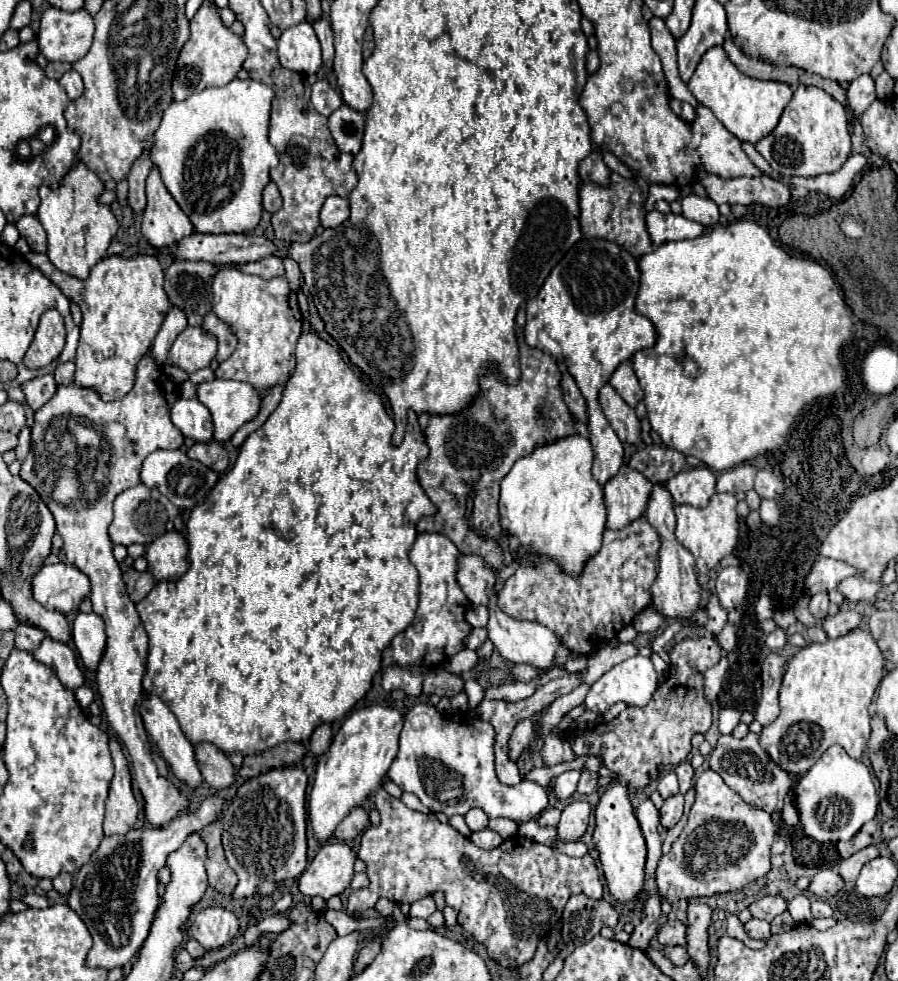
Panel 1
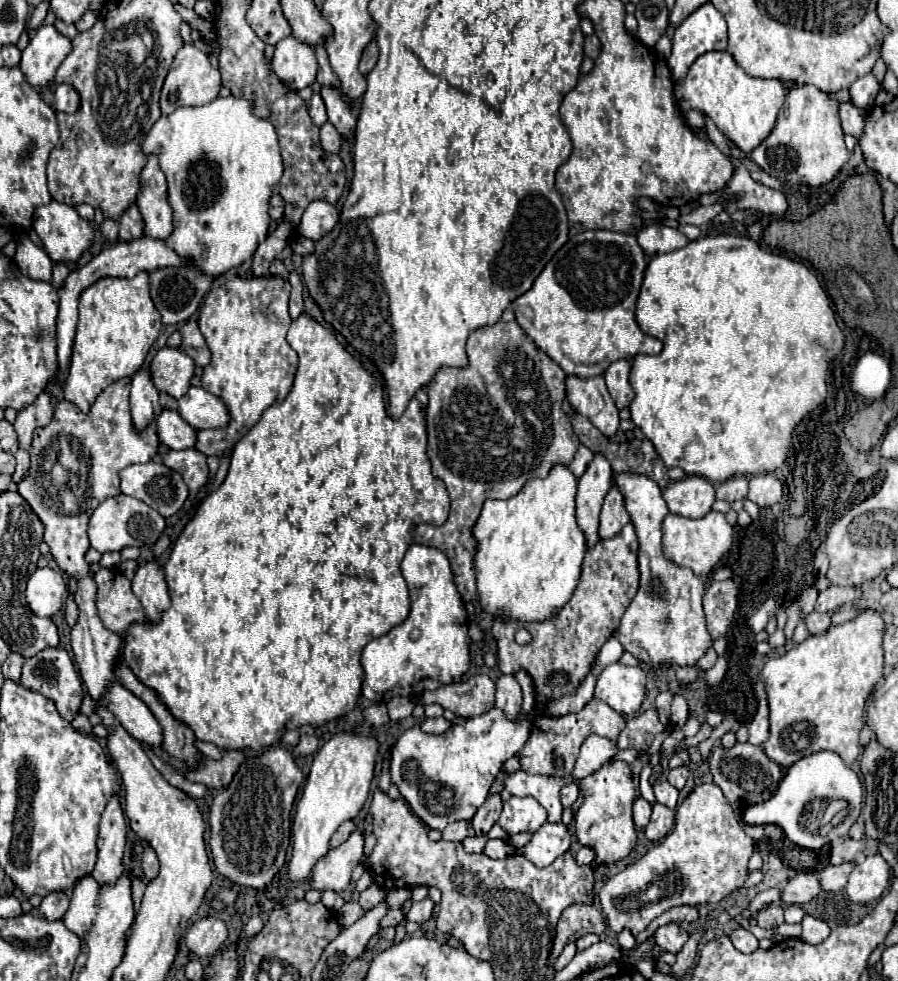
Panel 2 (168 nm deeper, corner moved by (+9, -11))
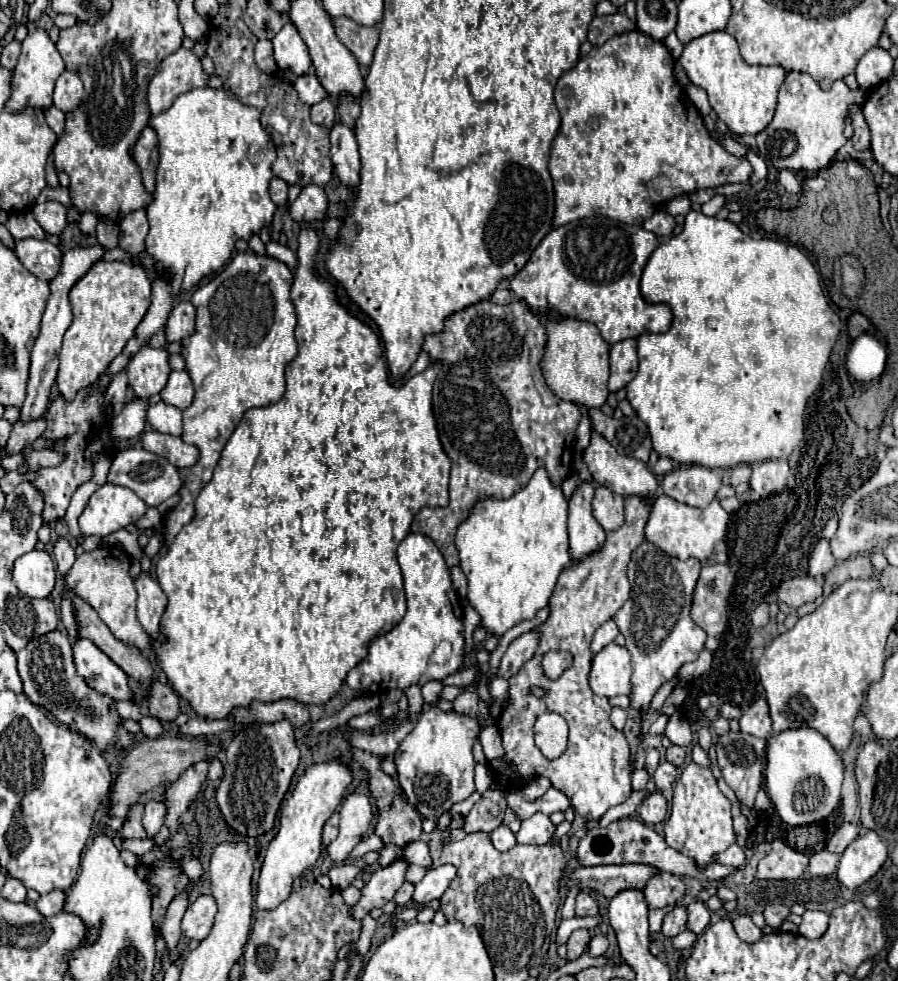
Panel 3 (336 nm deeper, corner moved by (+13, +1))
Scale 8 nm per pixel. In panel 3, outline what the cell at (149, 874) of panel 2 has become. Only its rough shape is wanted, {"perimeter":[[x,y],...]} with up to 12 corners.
{"perimeter":[[164,800],[146,802],[144,828],[148,838],[162,828]]}

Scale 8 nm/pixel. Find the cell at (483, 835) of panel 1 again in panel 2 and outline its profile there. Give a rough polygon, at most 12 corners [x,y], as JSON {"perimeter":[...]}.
{"perimeter":[[488,840],[484,854],[488,858],[504,858],[514,848],[504,840]]}

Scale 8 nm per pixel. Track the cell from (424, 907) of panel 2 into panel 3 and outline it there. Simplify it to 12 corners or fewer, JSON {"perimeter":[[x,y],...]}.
{"perimeter":[[442,864],[422,878],[414,890],[416,904],[444,894],[456,876],[452,864]]}

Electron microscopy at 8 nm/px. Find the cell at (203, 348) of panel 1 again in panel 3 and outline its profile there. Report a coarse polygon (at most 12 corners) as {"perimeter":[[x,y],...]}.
{"perimeter":[[146,346],[128,364],[128,386],[150,398],[166,386],[168,352]]}

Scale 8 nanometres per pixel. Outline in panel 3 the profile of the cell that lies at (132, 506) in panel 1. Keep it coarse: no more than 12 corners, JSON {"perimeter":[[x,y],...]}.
{"perimeter":[[108,482],[90,496],[78,526],[102,538],[144,516],[144,500]]}

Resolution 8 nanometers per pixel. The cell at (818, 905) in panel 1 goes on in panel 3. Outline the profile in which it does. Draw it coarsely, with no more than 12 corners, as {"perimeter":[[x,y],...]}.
{"perimeter":[[806,910],[800,934],[820,938],[828,928],[828,914]]}

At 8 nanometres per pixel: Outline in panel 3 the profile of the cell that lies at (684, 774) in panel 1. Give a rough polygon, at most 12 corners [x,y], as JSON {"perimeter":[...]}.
{"perimeter":[[672,744],[666,750],[666,760],[682,768],[684,748]]}

